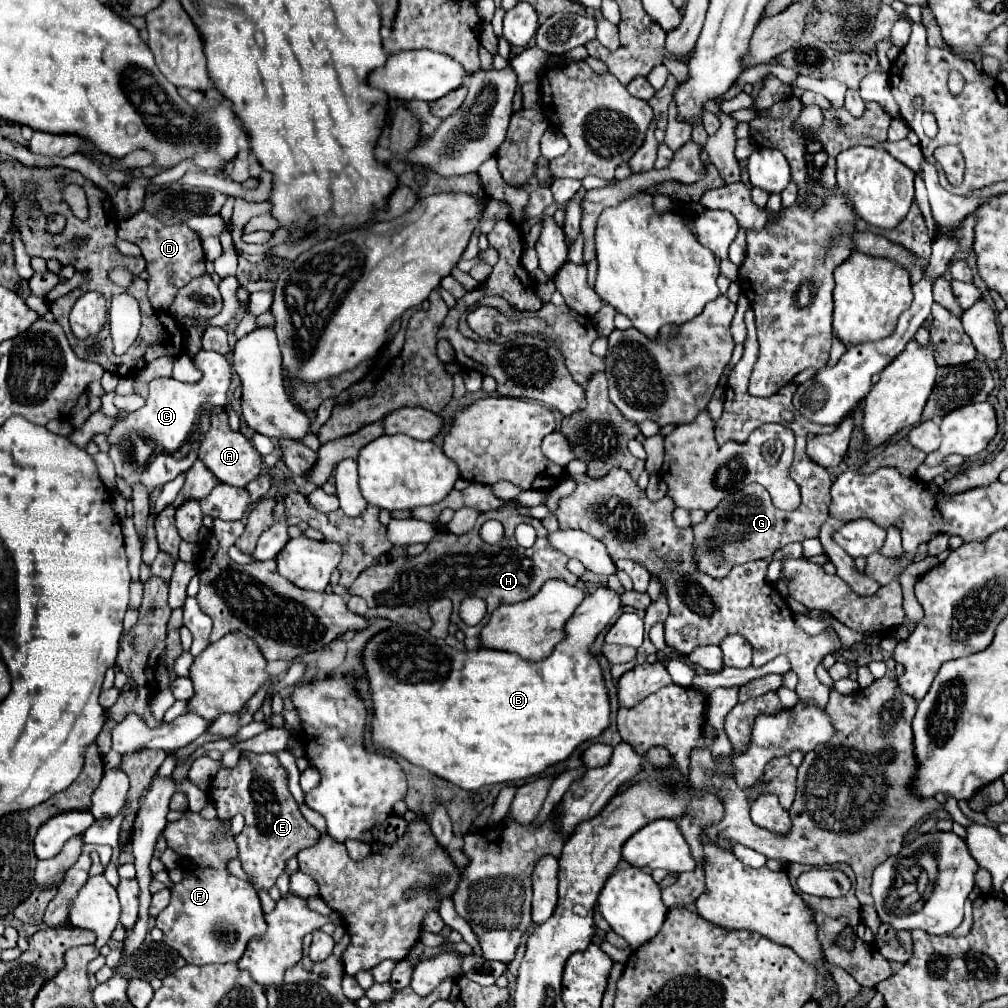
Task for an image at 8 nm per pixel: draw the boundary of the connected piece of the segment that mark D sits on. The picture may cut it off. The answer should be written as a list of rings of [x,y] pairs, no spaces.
[[[143,211],[119,223],[118,238],[134,242],[146,260],[148,280],[148,298],[156,310],[168,310],[176,292],[186,286],[192,278],[198,278],[206,272],[206,258],[200,244],[200,236],[188,226],[164,226],[152,215]]]

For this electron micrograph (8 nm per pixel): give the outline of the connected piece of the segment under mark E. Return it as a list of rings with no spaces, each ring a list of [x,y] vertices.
[[[242,752],[236,768],[220,768],[212,780],[210,794],[218,808],[218,818],[232,818],[238,812],[246,818],[246,826],[242,834],[236,836],[236,844],[242,870],[252,878],[258,890],[270,890],[276,884],[276,878],[284,872],[286,860],[310,844],[316,844],[320,838],[318,830],[300,814],[286,780],[286,770],[276,754],[256,752]]]

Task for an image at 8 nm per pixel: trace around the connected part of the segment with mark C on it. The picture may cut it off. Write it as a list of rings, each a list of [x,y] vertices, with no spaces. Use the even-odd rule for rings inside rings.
[[[200,350],[194,356],[194,364],[196,364],[196,368],[202,368],[204,378],[200,382],[194,382],[188,386],[184,382],[178,382],[180,398],[178,398],[178,394],[174,394],[174,388],[170,384],[162,386],[160,382],[152,382],[150,384],[152,396],[146,398],[146,404],[132,414],[118,418],[116,424],[112,426],[112,430],[106,432],[106,438],[110,444],[108,456],[114,462],[116,476],[124,478],[130,488],[134,488],[136,482],[144,484],[144,488],[148,488],[148,496],[156,488],[162,488],[166,482],[174,480],[178,474],[186,472],[196,462],[198,448],[210,426],[210,410],[214,406],[222,406],[222,408],[226,406],[226,394],[228,394],[228,386],[230,386],[230,378],[232,378],[228,360],[218,352]],[[132,434],[144,434],[148,440],[156,442],[156,450],[154,450],[154,456],[148,466],[134,466],[128,462],[128,450],[122,446],[122,442],[130,440]]]

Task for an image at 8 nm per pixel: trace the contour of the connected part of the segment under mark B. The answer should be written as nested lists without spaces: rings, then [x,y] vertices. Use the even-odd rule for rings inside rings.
[[[596,588],[594,594],[586,596],[584,602],[576,608],[574,616],[568,620],[566,624],[566,636],[560,644],[556,644],[554,652],[540,662],[526,662],[522,660],[518,654],[510,654],[510,652],[498,652],[498,650],[462,650],[456,652],[454,648],[450,648],[444,640],[432,638],[428,632],[420,630],[416,624],[408,624],[408,626],[392,626],[390,630],[384,630],[380,634],[376,634],[366,650],[364,650],[364,664],[368,670],[368,678],[370,678],[370,686],[372,686],[372,702],[374,702],[374,718],[372,718],[372,736],[376,746],[380,748],[388,748],[400,756],[404,756],[408,762],[422,766],[426,770],[430,770],[432,774],[464,788],[464,790],[478,790],[482,786],[488,784],[500,784],[500,782],[514,782],[514,780],[524,780],[530,776],[538,776],[540,772],[544,772],[548,766],[554,766],[558,762],[564,762],[566,758],[570,758],[570,754],[586,740],[598,738],[608,726],[610,726],[610,698],[608,698],[608,688],[604,684],[604,676],[602,676],[602,668],[598,658],[592,652],[592,644],[596,640],[596,636],[604,630],[604,626],[608,626],[608,622],[612,620],[612,616],[620,610],[620,596],[610,590],[610,588]]]

